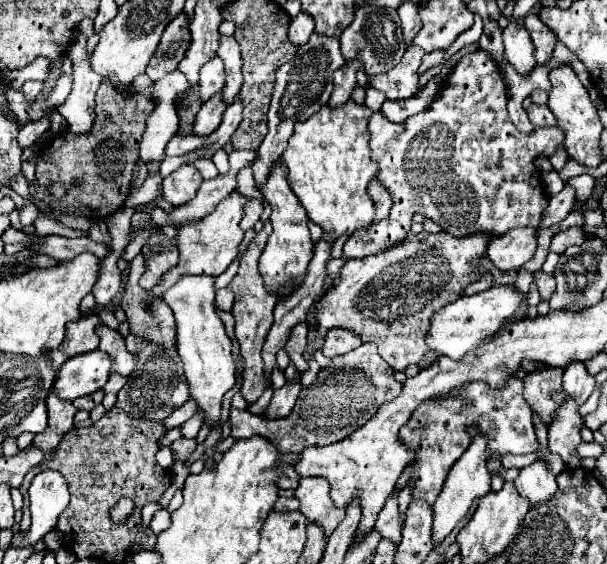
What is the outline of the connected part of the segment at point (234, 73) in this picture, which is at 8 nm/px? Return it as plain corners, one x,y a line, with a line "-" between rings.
222,37
220,39
218,57
226,65
226,85
222,89
222,101
226,105
230,105
232,101
236,101
236,97
240,93
240,87
244,83
244,77
242,77
242,55
240,55
238,41
234,37

